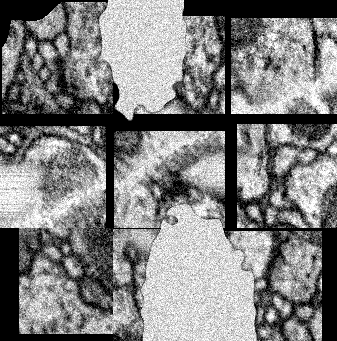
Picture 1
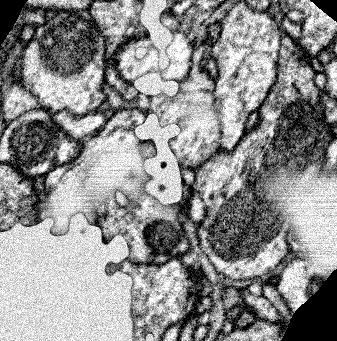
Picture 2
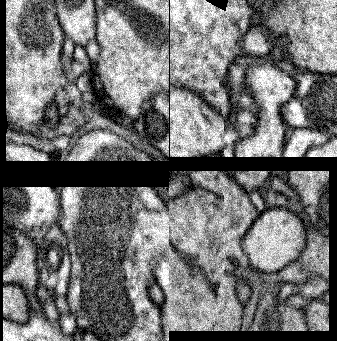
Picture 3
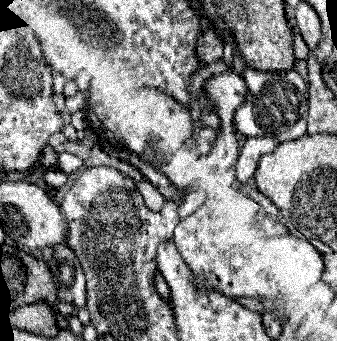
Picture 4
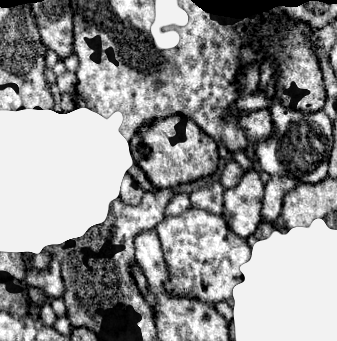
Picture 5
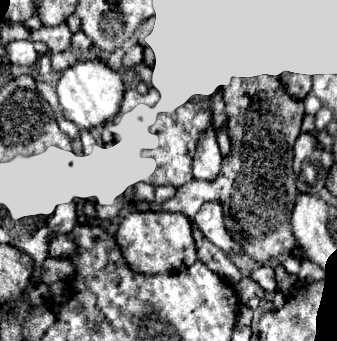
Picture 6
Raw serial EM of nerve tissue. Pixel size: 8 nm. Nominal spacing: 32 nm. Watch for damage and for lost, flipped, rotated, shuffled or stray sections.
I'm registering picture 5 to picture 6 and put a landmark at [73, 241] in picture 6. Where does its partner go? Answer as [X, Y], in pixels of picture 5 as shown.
[251, 132]

